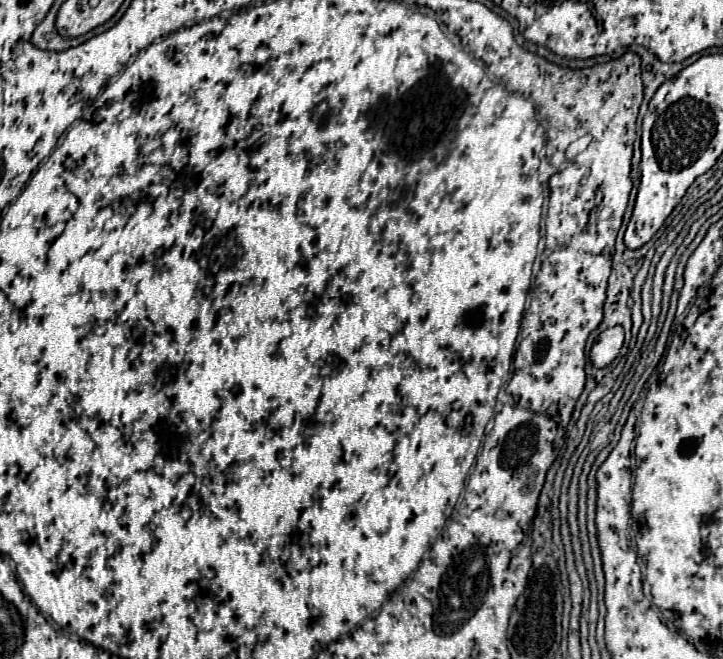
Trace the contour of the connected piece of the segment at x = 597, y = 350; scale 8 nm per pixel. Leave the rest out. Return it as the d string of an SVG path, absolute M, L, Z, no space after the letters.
M615 325L615 327L603 331L591 349L593 365L599 369L607 367L619 355L623 341L625 341L625 331L621 325Z

